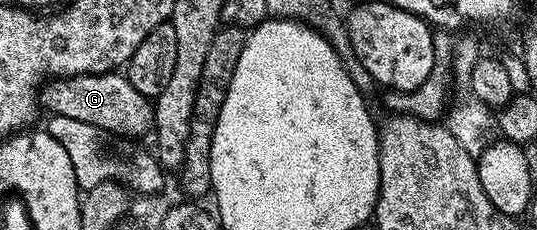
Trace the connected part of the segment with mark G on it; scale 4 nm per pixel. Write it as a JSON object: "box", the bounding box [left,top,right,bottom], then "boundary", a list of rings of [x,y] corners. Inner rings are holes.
{"box":[38,73,154,135],"boundary":[[[113,73],[87,74],[85,76],[50,78],[40,86],[38,104],[56,117],[80,120],[96,126],[102,132],[131,135],[147,134],[154,124],[154,106],[129,83],[126,74]]]}

